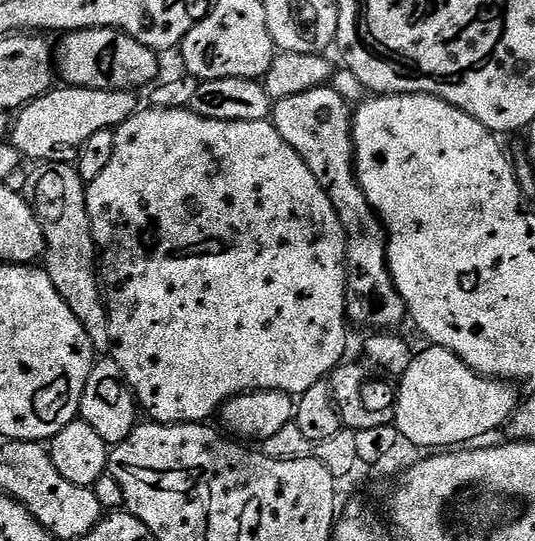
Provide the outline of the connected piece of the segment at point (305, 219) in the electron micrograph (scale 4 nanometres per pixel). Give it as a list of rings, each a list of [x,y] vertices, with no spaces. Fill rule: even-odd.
[[[151,107],[141,108],[130,119],[126,119],[122,124],[117,125],[115,130],[113,154],[110,163],[106,164],[102,173],[93,181],[87,182],[86,192],[88,194],[88,214],[92,224],[92,234],[94,243],[98,250],[98,276],[103,285],[104,305],[108,309],[108,322],[110,323],[110,343],[112,360],[118,363],[122,371],[125,382],[132,390],[139,408],[149,413],[153,422],[162,425],[190,425],[193,423],[204,423],[209,419],[215,418],[219,414],[220,406],[231,397],[237,397],[243,393],[256,393],[259,389],[262,391],[278,391],[289,395],[299,395],[310,391],[314,383],[325,380],[331,374],[337,365],[345,360],[344,352],[348,349],[348,329],[349,322],[346,320],[346,310],[348,307],[348,274],[346,272],[346,242],[344,240],[344,228],[340,222],[338,211],[334,203],[322,191],[322,183],[314,179],[314,171],[306,167],[306,163],[278,135],[278,131],[272,126],[271,120],[266,121],[215,121],[214,119],[202,119],[191,108],[187,109],[154,109]]]

